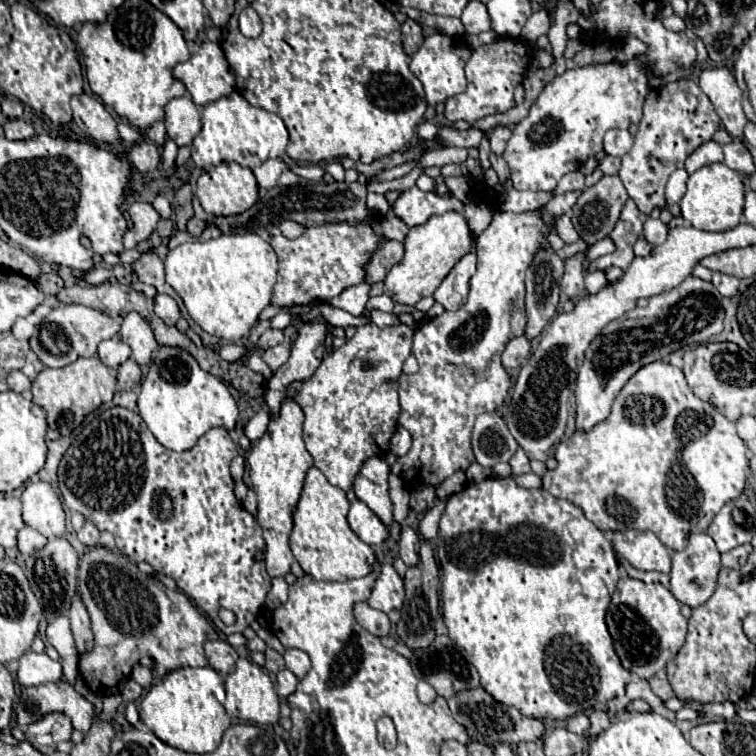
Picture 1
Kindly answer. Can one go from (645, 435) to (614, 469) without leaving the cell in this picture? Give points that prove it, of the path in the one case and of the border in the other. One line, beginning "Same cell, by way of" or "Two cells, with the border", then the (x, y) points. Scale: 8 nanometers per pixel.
Same cell, by way of (624, 445)

